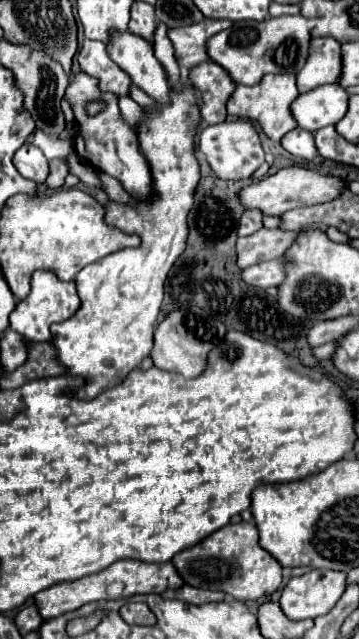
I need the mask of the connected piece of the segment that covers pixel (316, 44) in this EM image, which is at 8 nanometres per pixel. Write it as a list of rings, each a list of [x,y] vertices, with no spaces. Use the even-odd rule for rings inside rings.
[[[333,37],[311,39],[309,59],[297,75],[299,93],[307,93],[319,85],[337,83],[341,79],[341,43]]]

